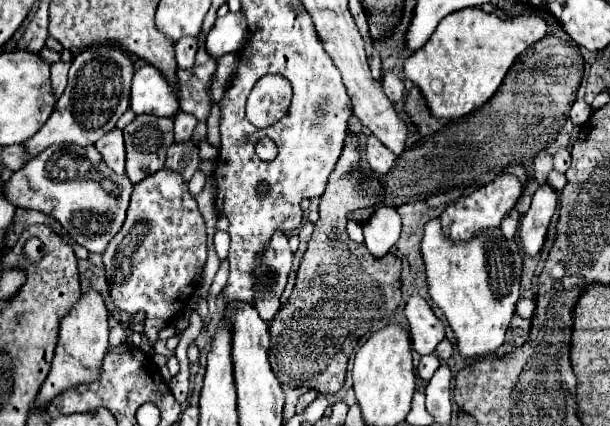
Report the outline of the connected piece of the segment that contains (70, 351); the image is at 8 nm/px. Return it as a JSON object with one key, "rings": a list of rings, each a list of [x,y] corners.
{"rings":[[[88,289],[88,293],[82,295],[70,307],[68,315],[64,315],[60,321],[58,345],[52,359],[52,367],[38,393],[36,403],[44,407],[60,391],[80,385],[80,383],[92,383],[92,379],[96,379],[96,375],[100,373],[100,363],[104,359],[106,349],[108,349],[108,309],[102,295],[96,289]]]}

